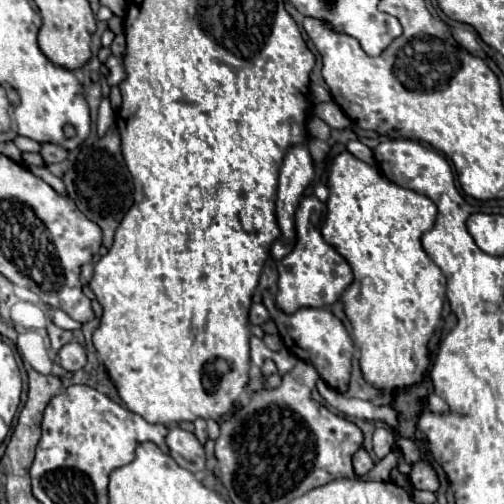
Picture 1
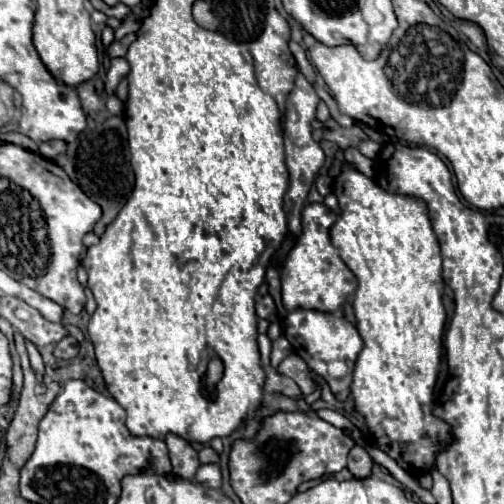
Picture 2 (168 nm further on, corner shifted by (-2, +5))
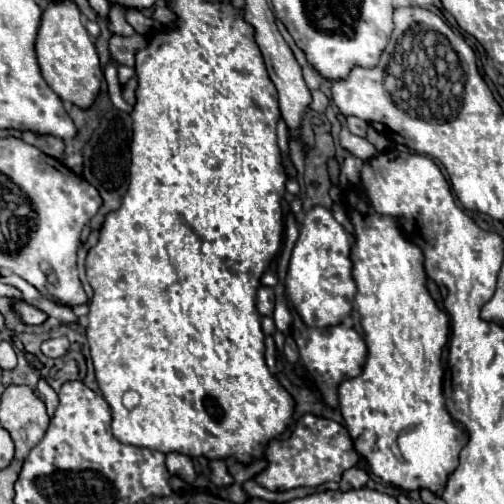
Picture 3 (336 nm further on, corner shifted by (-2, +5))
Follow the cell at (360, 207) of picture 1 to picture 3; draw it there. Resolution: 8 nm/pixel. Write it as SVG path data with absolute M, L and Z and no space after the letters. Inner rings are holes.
M345 192L349 208L349 218L355 228L355 238L351 242L351 260L353 260L353 278L357 282L355 302L361 314L361 326L365 330L365 344L369 348L367 364L357 378L349 378L339 386L339 410L345 420L345 428L353 442L353 448L359 456L363 456L375 476L383 482L403 488L403 490L421 490L425 484L417 482L415 472L399 462L391 454L391 444L399 440L401 430L407 426L415 426L417 430L439 430L447 440L453 438L453 430L457 438L463 438L463 430L457 428L455 420L445 408L443 398L443 370L441 370L441 352L445 342L449 340L449 316L437 308L433 298L425 288L425 270L423 270L423 252L407 242L399 230L395 218L381 216L373 210L373 206L357 192Z

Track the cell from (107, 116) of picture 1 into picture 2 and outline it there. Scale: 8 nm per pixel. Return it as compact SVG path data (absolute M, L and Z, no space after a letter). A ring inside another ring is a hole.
M113 58L111 60L111 66L107 70L107 80L105 80L105 92L107 92L107 96L111 96L115 92L119 80L123 76L127 76L127 72L129 72L129 62L125 58Z

